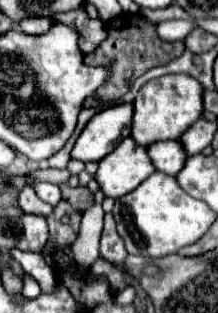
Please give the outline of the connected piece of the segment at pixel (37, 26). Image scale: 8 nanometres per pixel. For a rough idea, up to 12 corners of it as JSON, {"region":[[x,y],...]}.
{"region":[[23,17],[17,29],[39,35],[51,27],[49,17]]}

